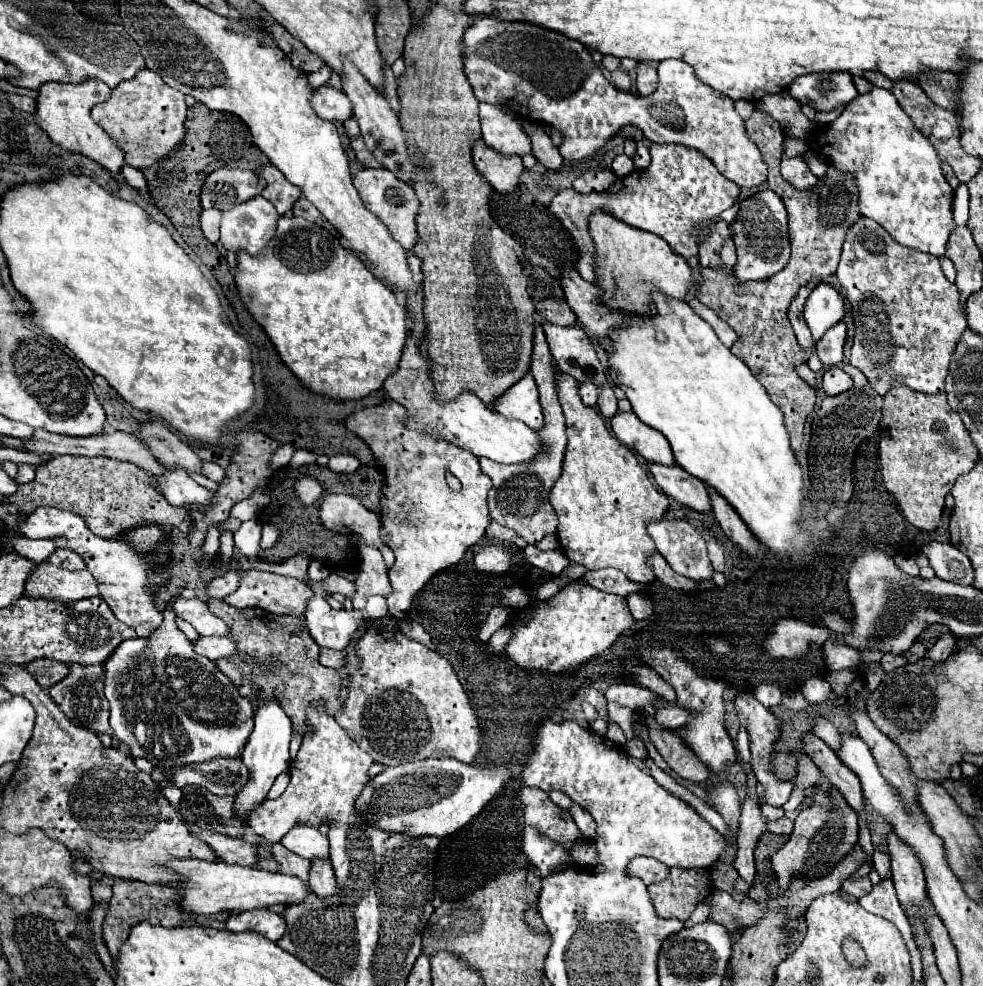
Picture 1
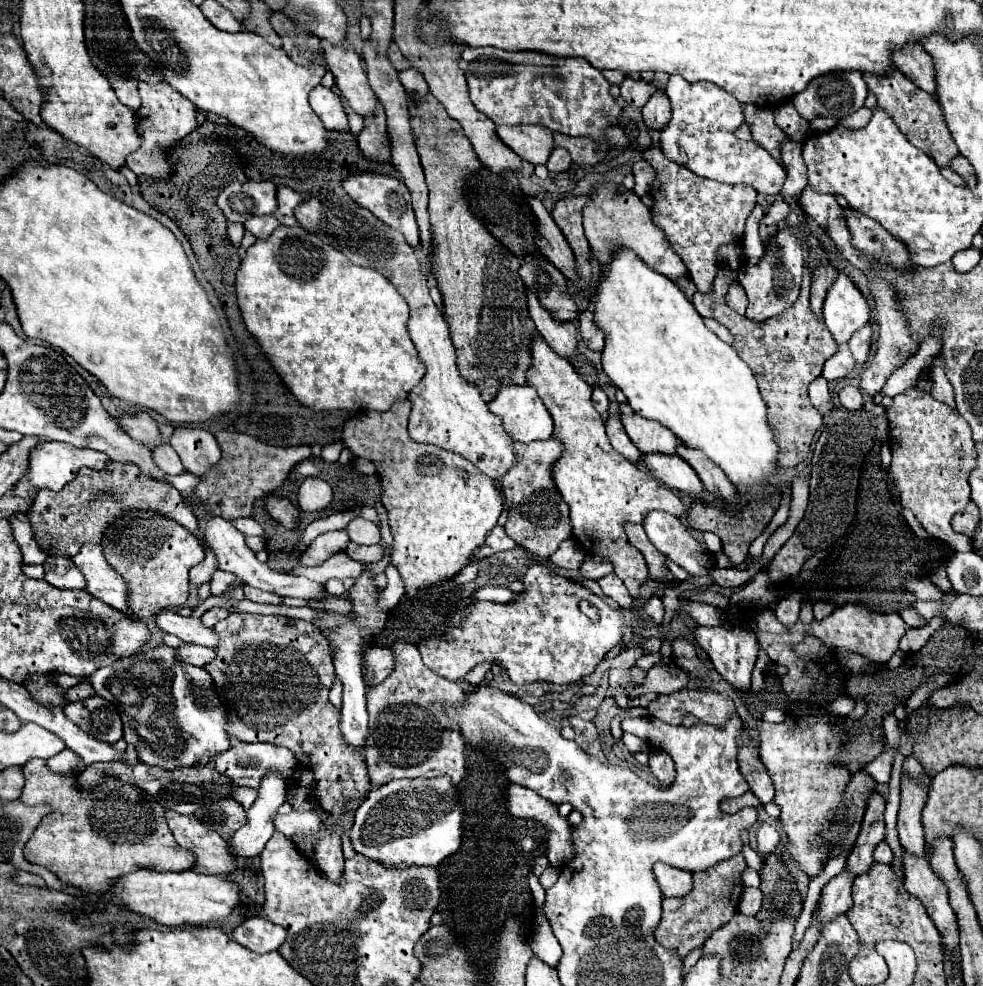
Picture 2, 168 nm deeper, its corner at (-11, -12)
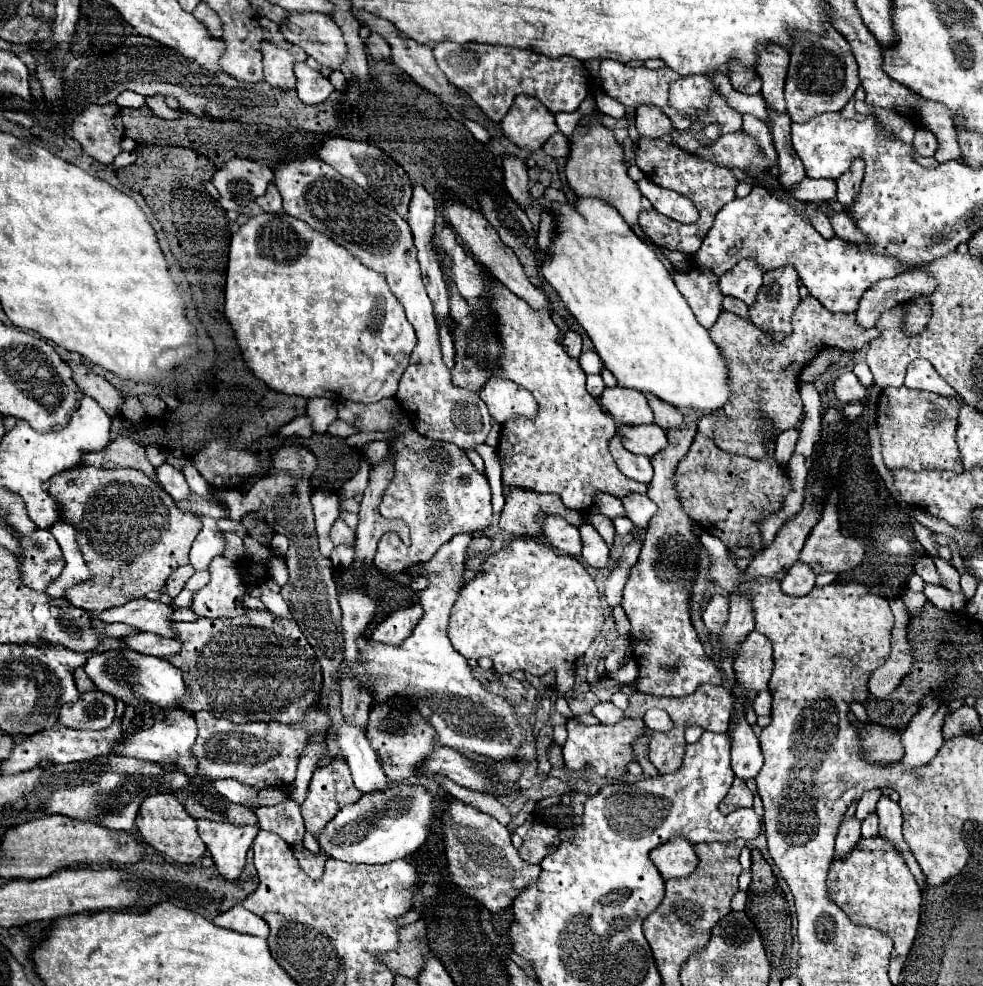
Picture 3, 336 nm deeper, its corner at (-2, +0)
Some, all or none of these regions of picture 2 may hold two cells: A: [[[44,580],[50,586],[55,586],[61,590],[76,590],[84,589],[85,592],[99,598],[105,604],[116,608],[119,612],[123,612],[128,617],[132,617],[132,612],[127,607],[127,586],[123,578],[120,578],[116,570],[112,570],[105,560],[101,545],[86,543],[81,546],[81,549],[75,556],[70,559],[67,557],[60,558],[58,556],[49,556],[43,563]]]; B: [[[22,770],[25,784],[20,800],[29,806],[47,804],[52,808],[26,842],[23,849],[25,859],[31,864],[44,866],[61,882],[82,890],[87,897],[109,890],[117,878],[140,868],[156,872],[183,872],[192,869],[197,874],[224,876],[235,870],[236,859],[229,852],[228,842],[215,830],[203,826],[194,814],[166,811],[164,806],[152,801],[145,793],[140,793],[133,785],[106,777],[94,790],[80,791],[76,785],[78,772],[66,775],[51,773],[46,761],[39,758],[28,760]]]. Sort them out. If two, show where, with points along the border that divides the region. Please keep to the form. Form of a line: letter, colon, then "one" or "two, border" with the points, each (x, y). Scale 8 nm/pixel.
A: two, border (70, 558), (83, 576), (84, 588)
B: two, border (166, 811), (164, 819), (174, 839), (194, 856), (192, 868)

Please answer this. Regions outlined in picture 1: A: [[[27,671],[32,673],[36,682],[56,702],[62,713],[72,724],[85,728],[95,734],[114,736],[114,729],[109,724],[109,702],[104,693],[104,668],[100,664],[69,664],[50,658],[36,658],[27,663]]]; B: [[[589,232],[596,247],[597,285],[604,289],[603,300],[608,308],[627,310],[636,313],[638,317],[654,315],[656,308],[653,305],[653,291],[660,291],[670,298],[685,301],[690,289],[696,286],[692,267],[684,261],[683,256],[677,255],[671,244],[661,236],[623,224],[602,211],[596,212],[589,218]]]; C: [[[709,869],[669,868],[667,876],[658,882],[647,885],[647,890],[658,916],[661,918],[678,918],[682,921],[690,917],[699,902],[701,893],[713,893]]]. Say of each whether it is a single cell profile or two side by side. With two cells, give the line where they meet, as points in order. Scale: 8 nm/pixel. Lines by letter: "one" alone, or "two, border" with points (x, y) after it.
A: two, border (69, 665), (68, 673), (46, 690)
B: one
C: one

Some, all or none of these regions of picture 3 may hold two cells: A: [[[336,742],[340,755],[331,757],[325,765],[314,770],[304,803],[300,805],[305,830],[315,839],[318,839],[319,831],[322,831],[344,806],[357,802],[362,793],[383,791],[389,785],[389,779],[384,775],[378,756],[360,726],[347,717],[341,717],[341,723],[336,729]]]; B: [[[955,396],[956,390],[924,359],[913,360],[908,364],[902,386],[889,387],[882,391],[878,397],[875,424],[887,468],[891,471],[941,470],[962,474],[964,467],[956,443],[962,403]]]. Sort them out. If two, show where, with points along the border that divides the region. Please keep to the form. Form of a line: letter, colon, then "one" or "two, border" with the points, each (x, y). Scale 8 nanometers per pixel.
A: two, border (340, 754), (348, 766), (353, 784), (361, 793)
B: two, border (903, 385), (929, 390), (954, 397)

